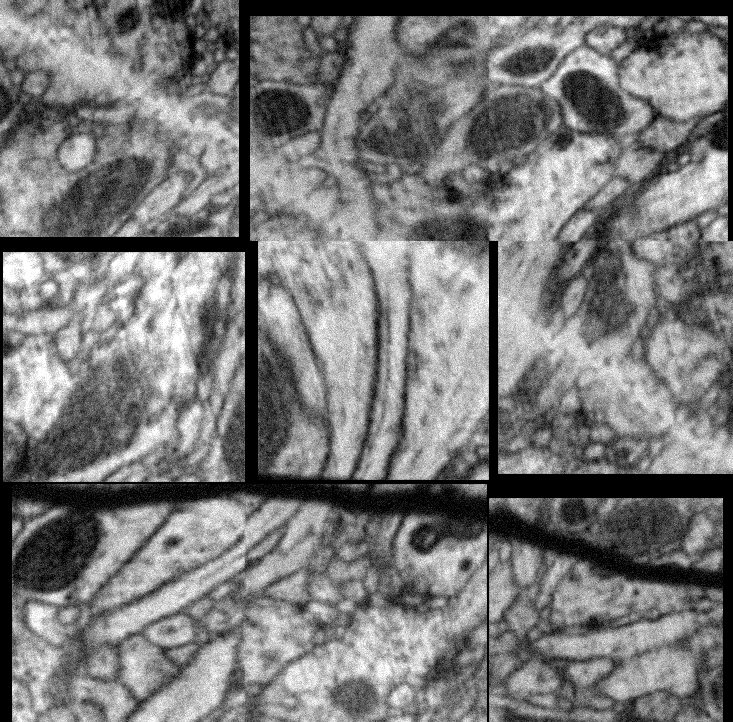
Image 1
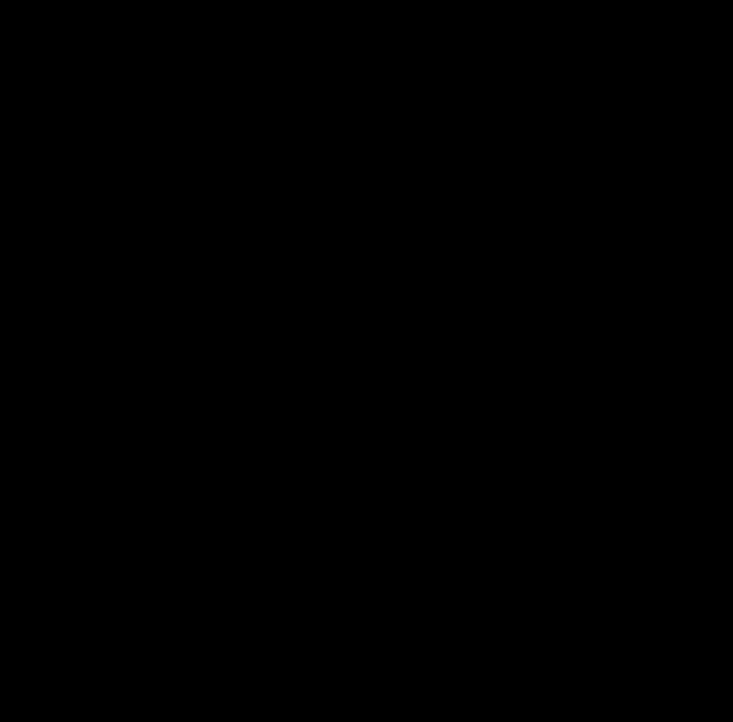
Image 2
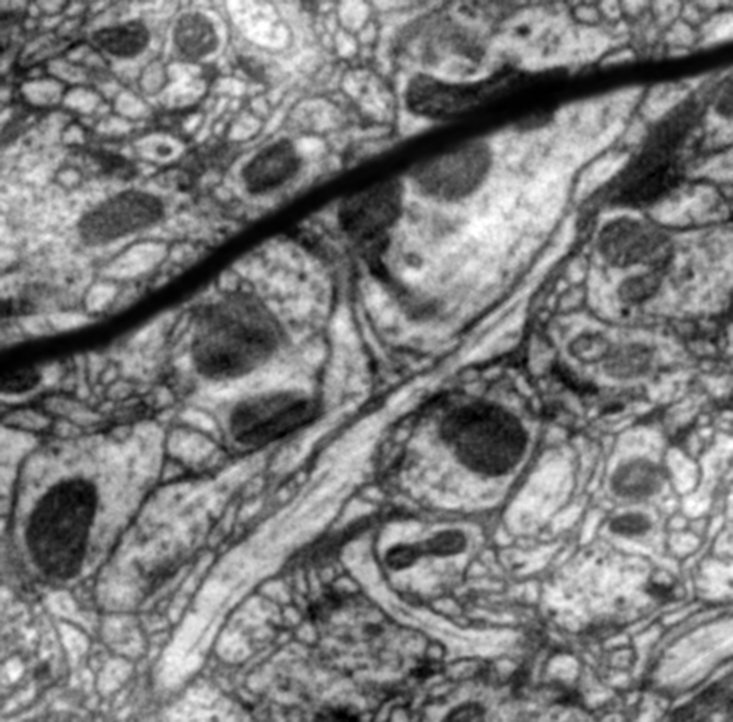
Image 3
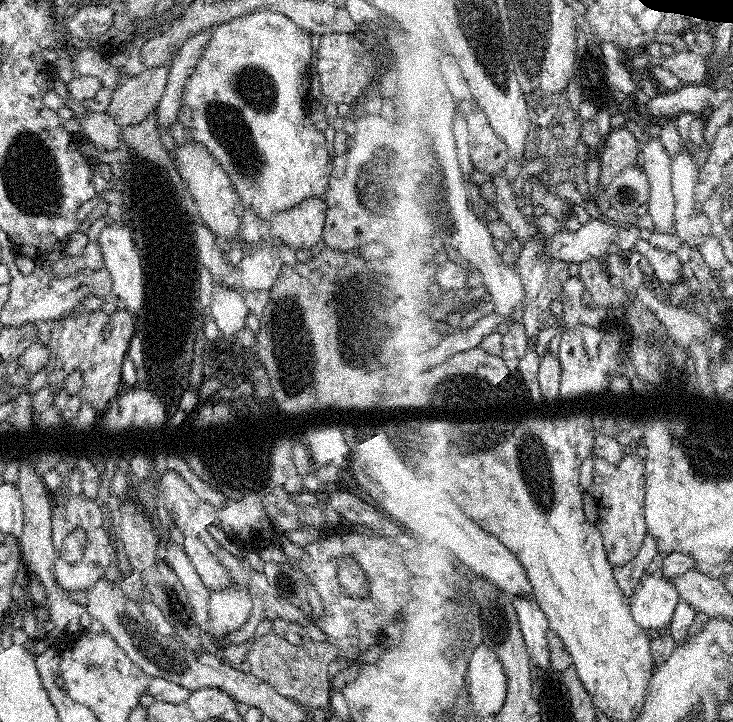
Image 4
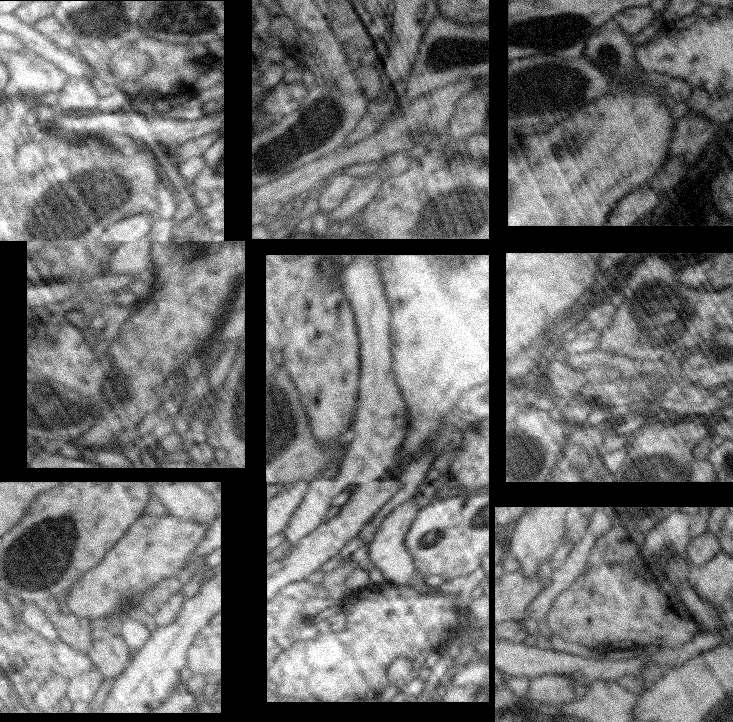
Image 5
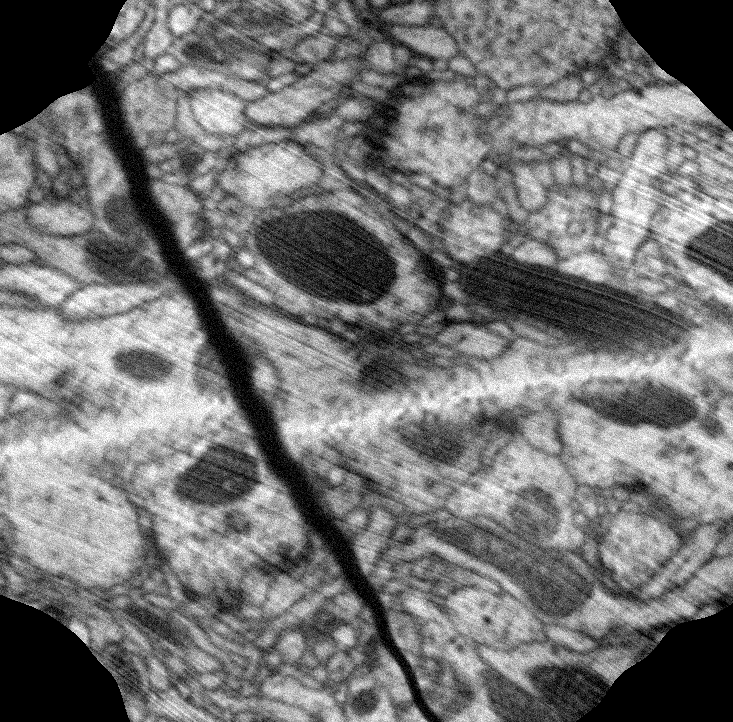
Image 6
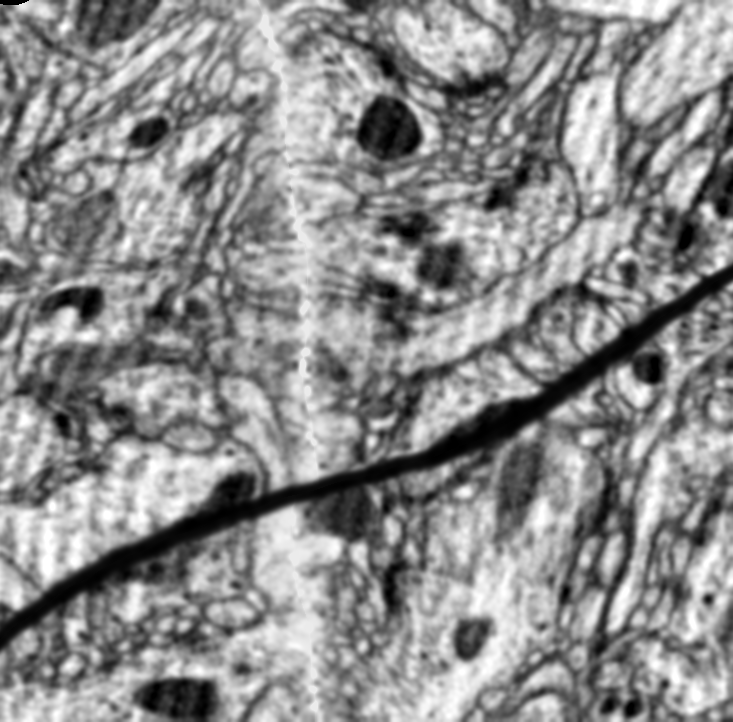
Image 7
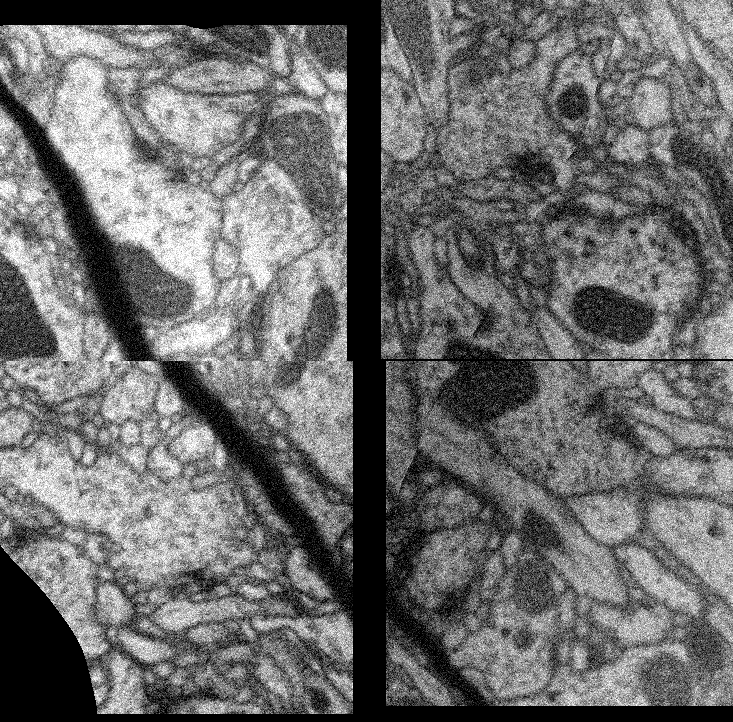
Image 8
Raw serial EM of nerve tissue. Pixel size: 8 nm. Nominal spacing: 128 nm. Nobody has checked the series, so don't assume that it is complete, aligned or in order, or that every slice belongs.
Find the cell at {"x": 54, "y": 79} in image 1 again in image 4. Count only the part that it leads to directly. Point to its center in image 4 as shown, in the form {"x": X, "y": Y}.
{"x": 656, "y": 168}

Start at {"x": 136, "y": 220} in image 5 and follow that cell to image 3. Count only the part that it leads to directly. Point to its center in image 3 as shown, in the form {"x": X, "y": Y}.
{"x": 143, "y": 258}

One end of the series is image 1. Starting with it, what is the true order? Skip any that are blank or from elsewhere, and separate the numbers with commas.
1, 5, 3, 4, 6, 8, 7

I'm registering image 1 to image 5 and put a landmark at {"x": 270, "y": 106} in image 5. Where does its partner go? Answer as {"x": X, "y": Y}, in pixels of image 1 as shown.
{"x": 207, "y": 90}

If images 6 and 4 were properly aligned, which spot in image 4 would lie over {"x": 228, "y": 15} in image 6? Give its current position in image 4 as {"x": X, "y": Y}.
{"x": 153, "y": 655}

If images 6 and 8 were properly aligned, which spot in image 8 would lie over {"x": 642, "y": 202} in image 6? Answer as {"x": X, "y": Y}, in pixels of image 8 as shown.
{"x": 59, "y": 381}

